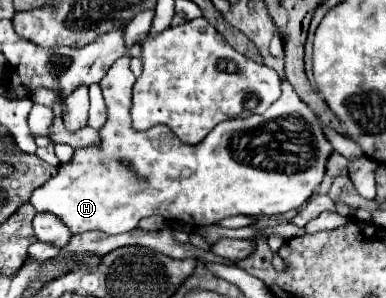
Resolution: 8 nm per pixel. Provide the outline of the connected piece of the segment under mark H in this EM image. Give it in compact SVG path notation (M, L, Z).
M124 56L124 58L118 58L108 74L100 80L100 88L102 88L102 94L104 94L104 102L106 102L106 122L104 126L98 130L100 134L100 144L96 146L86 146L86 148L76 148L74 150L74 156L70 162L66 164L58 164L58 172L56 176L52 176L44 186L36 188L30 202L32 206L36 208L36 212L52 212L56 214L58 218L62 218L70 232L72 234L80 234L80 232L86 232L86 230L104 230L106 234L120 234L120 232L128 232L132 228L138 226L140 218L144 216L152 216L152 214L160 214L160 216L168 216L166 220L180 220L180 222L188 222L192 226L208 226L208 224L214 224L222 218L228 218L228 216L238 216L238 214L244 214L244 216L274 216L274 214L284 214L284 212L290 212L290 210L296 210L300 208L314 192L314 188L322 182L324 178L324 166L326 166L326 160L328 156L334 152L332 146L328 144L328 140L324 138L322 134L322 124L318 122L318 118L314 116L314 112L298 98L298 94L294 92L292 84L288 80L284 80L284 92L282 96L278 98L278 102L272 104L272 108L262 114L262 116L248 116L248 118L238 118L238 120L224 120L220 124L216 124L212 128L212 132L196 146L184 146L184 142L180 142L176 138L176 134L172 134L172 130L168 130L168 126L152 126L152 130L132 130L132 118L130 118L130 108L132 108L132 86L134 86L134 74L130 70L130 56Z

